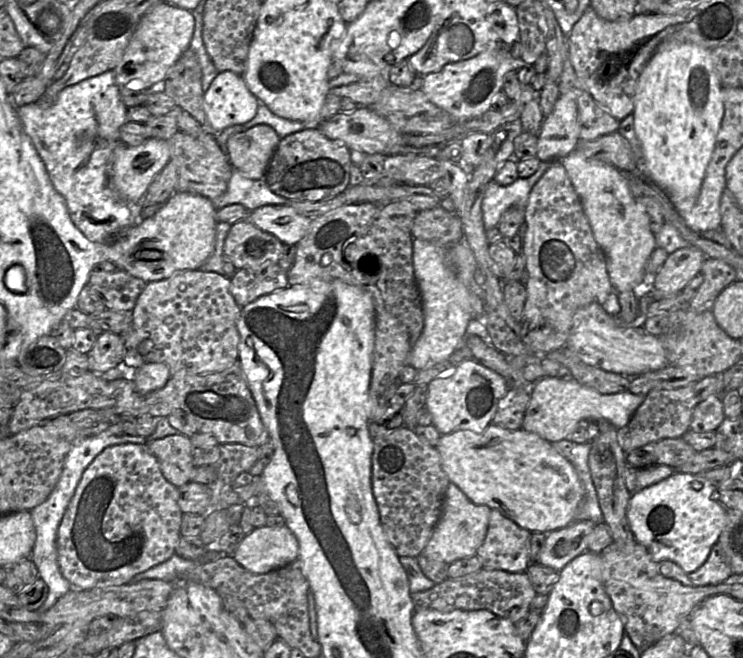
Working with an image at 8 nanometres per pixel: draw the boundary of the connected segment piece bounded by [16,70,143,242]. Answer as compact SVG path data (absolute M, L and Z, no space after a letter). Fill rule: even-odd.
M108 70L100 75L87 78L75 85L64 88L59 93L56 102L48 108L41 107L38 101L20 107L16 107L18 117L24 127L24 130L30 137L38 155L42 159L54 188L64 197L66 201L68 211L73 223L88 240L93 242L110 242L110 238L119 229L132 227L136 225L136 223L138 223L141 219L141 212L143 210L142 202L134 203L124 200L113 189L110 181L111 157L115 147L120 143L118 138L119 129L124 123L128 121L127 109L128 108L122 101L121 88L116 82L116 74L114 70Z

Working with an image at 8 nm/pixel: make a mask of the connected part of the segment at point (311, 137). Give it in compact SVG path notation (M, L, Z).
M305 128L280 140L264 179L273 193L298 202L324 202L350 185L351 150L326 137L318 128Z

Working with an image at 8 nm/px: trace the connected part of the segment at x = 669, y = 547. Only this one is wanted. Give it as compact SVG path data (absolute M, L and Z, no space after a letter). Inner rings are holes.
M674 472L668 478L648 486L631 495L628 520L636 541L651 554L656 561L671 560L687 574L701 567L726 525L727 508L719 501L717 487L702 474Z

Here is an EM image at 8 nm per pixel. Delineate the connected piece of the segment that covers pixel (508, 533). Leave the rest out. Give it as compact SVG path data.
M492 509L488 530L476 555L483 567L506 572L525 572L530 564L532 532Z

